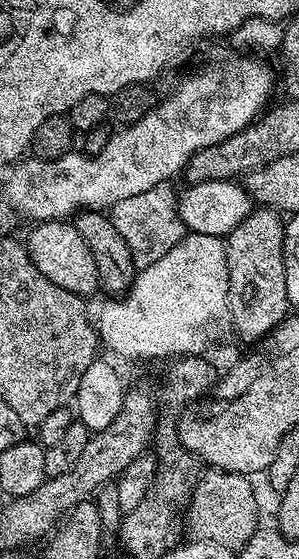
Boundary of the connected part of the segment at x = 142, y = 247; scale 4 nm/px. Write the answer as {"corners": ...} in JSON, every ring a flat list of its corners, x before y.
{"corners":[[172,180,162,181,140,195,119,200,110,210,111,222,128,244,136,268,151,266,186,236,187,230,178,209,178,194,173,186]]}

